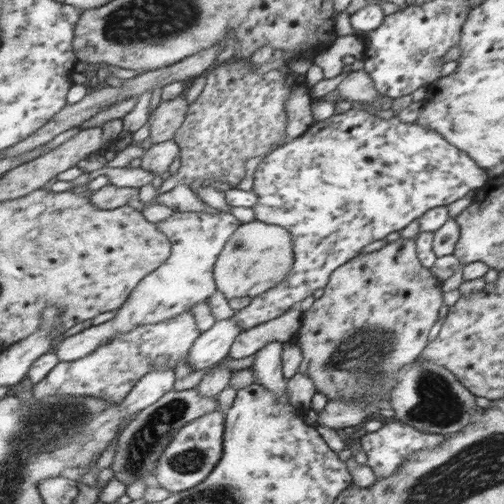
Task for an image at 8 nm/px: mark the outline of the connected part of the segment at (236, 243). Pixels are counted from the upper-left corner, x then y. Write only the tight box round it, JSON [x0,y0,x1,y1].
[216,219,295,300]

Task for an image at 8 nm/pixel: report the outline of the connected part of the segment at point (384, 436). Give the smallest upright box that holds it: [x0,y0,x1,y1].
[361,420,448,479]

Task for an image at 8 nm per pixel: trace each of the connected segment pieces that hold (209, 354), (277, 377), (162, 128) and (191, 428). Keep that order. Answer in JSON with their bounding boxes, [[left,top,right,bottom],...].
[[188,318,245,370],[252,341,287,395],[148,94,189,144],[155,410,226,493]]

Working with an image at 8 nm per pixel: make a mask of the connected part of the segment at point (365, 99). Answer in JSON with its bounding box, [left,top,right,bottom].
[336,69,379,104]

